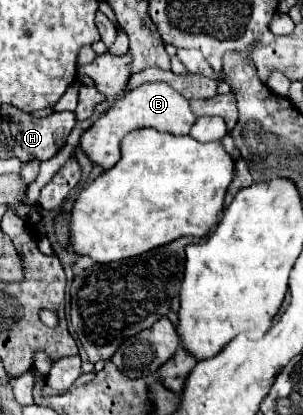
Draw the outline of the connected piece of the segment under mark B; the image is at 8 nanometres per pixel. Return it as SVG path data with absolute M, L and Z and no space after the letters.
M143 83L137 89L127 91L121 99L117 99L115 105L81 135L81 147L95 165L111 169L121 159L121 141L129 131L141 127L155 127L159 131L187 135L195 121L197 115L191 111L189 99L177 93L169 83Z

